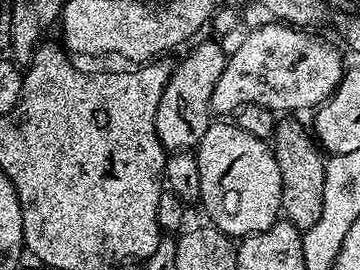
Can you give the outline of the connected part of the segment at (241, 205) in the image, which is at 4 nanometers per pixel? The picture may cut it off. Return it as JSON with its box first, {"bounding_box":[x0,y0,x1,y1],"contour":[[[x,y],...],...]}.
{"bounding_box":[194,122,282,238],"contour":[[[235,122],[208,125],[206,134],[202,134],[200,143],[194,149],[198,158],[198,174],[202,174],[202,194],[199,203],[204,204],[204,212],[209,216],[211,227],[225,232],[229,238],[243,238],[255,232],[265,232],[276,223],[282,209],[282,174],[278,170],[276,153],[272,151],[269,141],[254,138],[246,134]]]}

